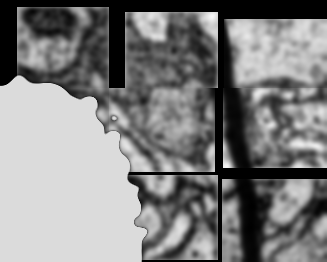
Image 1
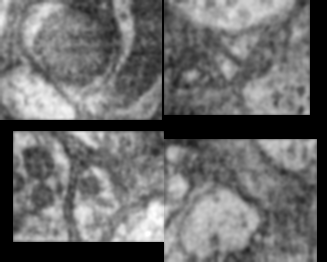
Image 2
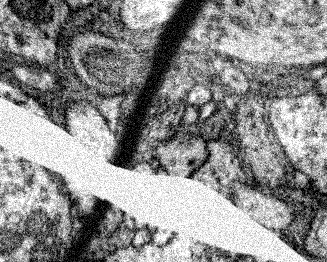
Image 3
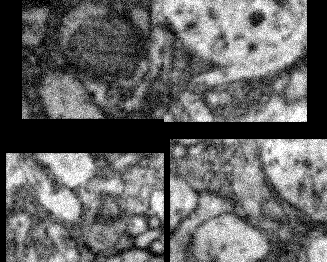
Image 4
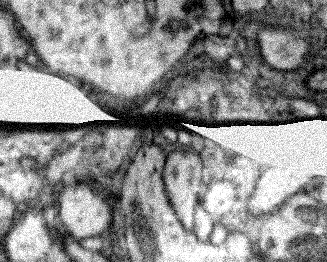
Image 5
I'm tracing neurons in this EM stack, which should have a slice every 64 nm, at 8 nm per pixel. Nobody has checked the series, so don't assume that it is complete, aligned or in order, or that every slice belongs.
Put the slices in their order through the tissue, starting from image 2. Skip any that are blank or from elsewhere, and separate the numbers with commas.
2, 4, 3, 5, 1

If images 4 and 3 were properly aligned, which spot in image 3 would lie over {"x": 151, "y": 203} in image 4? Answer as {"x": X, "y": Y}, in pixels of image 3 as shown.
{"x": 159, "y": 152}

